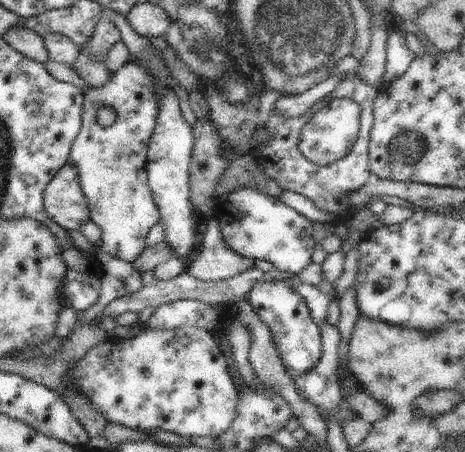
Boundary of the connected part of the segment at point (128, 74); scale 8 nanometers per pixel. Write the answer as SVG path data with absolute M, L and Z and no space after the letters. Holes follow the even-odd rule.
M129 61L113 74L110 82L106 80L100 88L85 88L80 133L74 139L69 160L79 170L82 192L89 200L91 221L102 229L100 251L110 256L132 263L142 254L146 246L148 232L161 220L161 214L147 183L147 154L160 106L160 96L154 90L155 78L148 74L148 69ZM110 106L118 115L116 122L109 128L104 128L96 120L98 108Z

